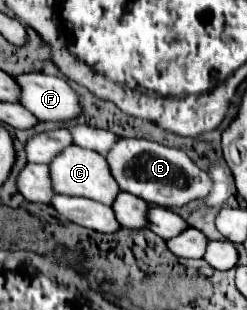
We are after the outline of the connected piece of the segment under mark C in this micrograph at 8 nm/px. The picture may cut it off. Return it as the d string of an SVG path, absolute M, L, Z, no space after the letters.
M74 144L66 146L58 156L52 158L52 162L48 164L48 170L52 180L52 190L56 194L60 192L68 196L84 196L110 206L112 198L116 198L116 194L120 192L120 188L116 186L116 180L112 178L112 174L108 174L108 164L104 162L104 156L94 150L86 150Z

